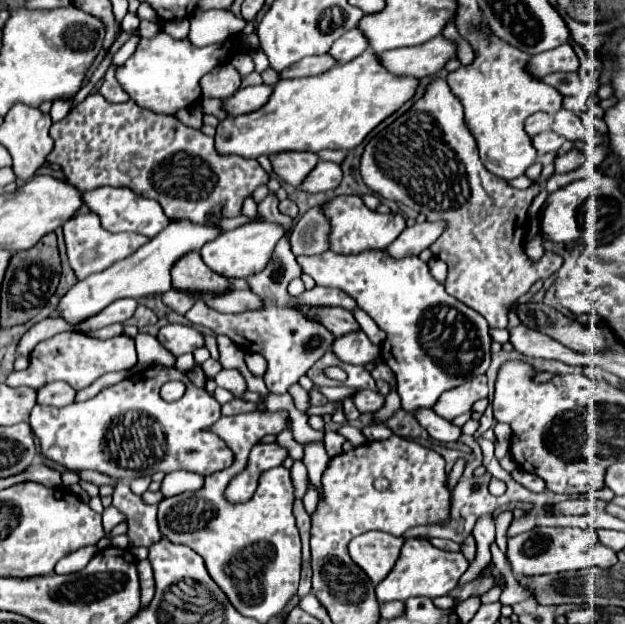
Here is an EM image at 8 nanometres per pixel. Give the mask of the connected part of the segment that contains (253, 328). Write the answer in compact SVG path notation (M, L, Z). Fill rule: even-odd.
M269 191L269 195L259 203L259 213L263 215L265 221L275 221L275 223L285 223L285 239L281 239L281 243L277 243L277 251L273 253L273 259L269 263L269 267L265 267L265 271L251 275L247 281L251 285L251 291L257 293L261 299L265 299L265 311L249 311L249 313L239 313L239 315L225 315L219 313L211 307L207 307L203 301L195 301L195 305L185 313L185 317L195 323L195 325L203 325L213 329L217 335L227 335L241 351L247 353L259 353L267 359L267 371L263 375L263 381L267 385L267 389L271 393L287 393L289 385L297 383L301 375L307 373L309 369L309 361L317 361L333 343L333 333L329 333L325 327L321 327L319 323L313 323L309 319L305 319L299 311L291 309L291 305L295 303L313 303L313 305L341 305L345 309L353 309L357 303L351 295L347 295L341 289L325 289L325 287L315 287L311 291L305 291L299 297L291 297L287 293L289 283L300 278L302 269L296 261L296 256L291 253L289 247L289 231L291 231L291 217L281 215L279 209L279 199L273 191Z

